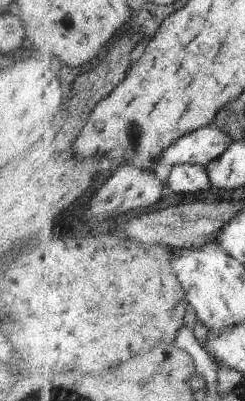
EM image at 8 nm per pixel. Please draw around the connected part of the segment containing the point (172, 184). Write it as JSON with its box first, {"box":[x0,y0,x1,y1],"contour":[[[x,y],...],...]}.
{"box":[168,164,213,195],"contour":[[[180,164],[173,168],[168,177],[168,187],[174,195],[209,191],[213,186],[209,167],[201,164]]]}

